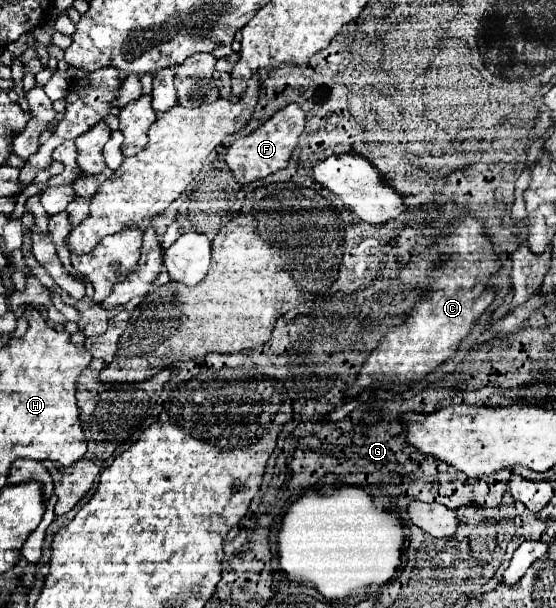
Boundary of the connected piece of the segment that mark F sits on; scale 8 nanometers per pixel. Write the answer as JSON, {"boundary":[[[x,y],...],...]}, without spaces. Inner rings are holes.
{"boundary":[[[289,103],[287,107],[279,109],[271,119],[267,119],[259,129],[255,129],[253,133],[249,133],[245,137],[235,139],[227,149],[225,163],[233,171],[237,183],[245,185],[245,183],[251,183],[257,179],[265,179],[267,175],[271,175],[279,169],[285,169],[303,127],[305,127],[305,113],[301,111],[301,107],[297,103]]]}

